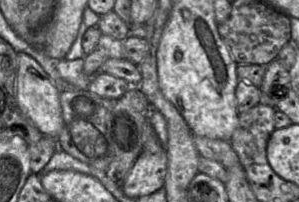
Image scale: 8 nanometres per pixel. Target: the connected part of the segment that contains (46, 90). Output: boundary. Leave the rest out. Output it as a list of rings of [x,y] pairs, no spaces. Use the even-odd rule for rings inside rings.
[[[18,53],[17,101],[29,121],[44,135],[57,140],[63,126],[59,94],[62,88],[55,85],[42,66],[30,55]]]

